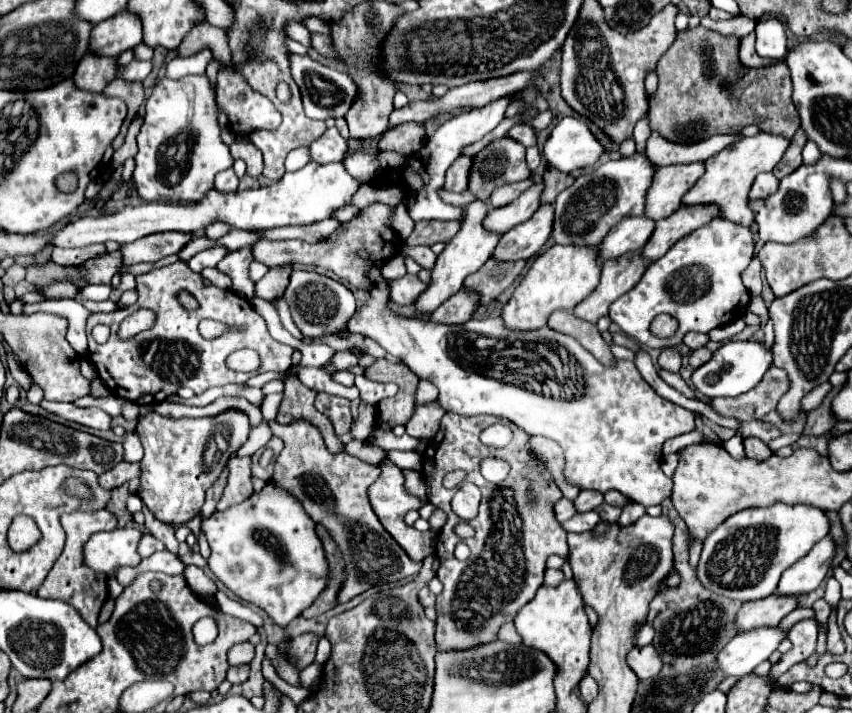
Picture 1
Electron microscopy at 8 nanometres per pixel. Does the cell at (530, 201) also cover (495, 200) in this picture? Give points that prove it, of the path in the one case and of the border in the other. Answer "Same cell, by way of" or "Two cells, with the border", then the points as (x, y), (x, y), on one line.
Two cells, with the border (491, 208), (509, 205), (521, 196), (523, 192), (526, 192), (530, 185), (535, 183)

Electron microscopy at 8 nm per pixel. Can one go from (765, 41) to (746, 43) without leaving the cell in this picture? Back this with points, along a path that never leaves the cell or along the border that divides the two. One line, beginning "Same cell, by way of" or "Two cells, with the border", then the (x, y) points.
Two cells, with the border (754, 33), (755, 48), (758, 52), (758, 55), (767, 60), (772, 61)

